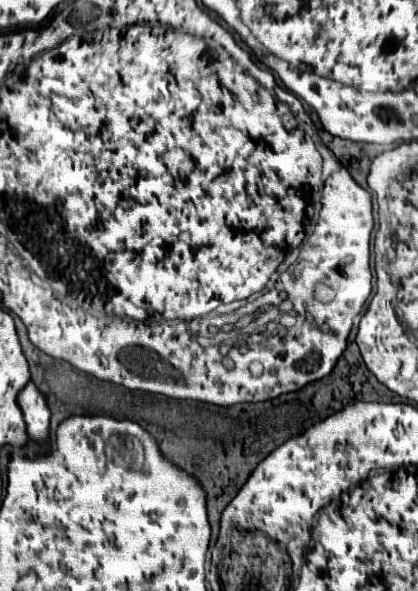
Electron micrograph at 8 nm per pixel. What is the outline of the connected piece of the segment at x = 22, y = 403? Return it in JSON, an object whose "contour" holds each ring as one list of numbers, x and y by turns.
{"contour":[[29,381,17,395,17,403,23,411,25,423,27,423,27,433,35,441,47,439,49,431,49,409,45,403,45,397,39,393,33,381]]}

